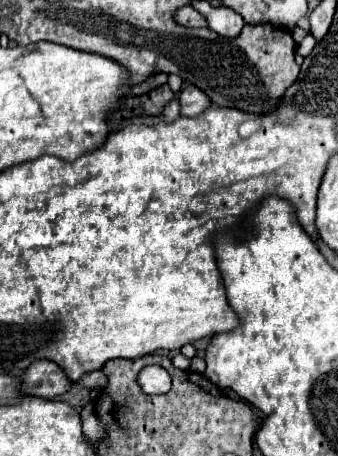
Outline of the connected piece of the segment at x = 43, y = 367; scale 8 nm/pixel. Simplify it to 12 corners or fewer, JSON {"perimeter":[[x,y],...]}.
{"perimeter":[[48,359],[22,373],[20,391],[56,399],[70,389],[62,369]]}

